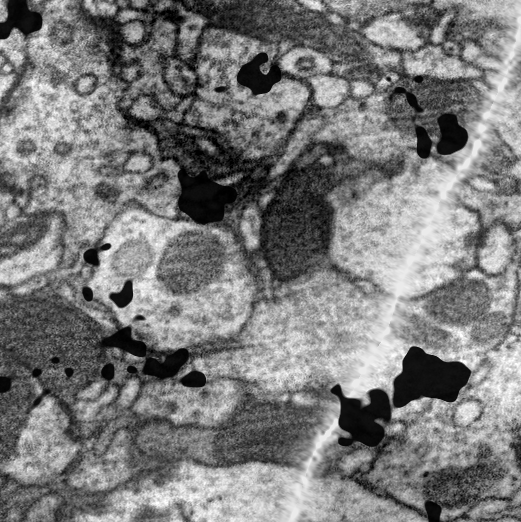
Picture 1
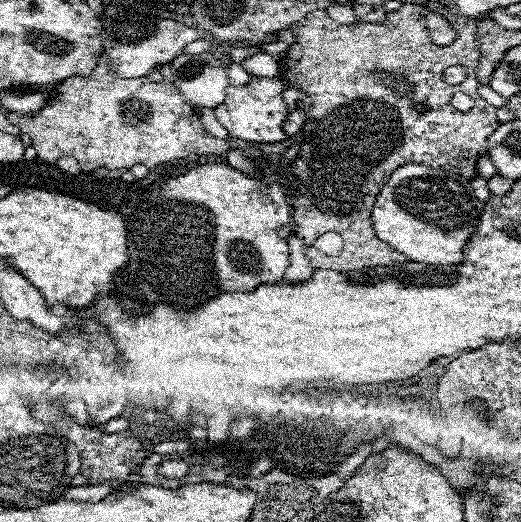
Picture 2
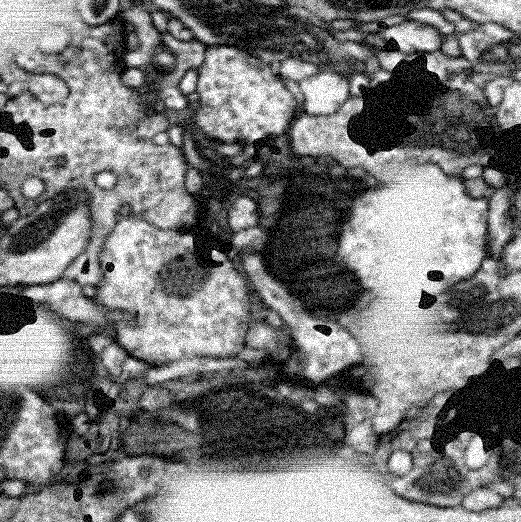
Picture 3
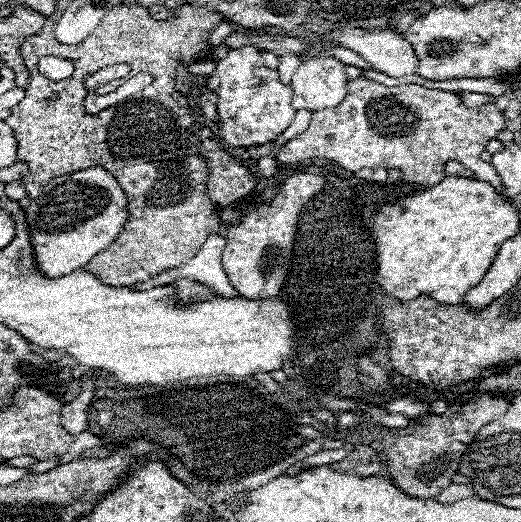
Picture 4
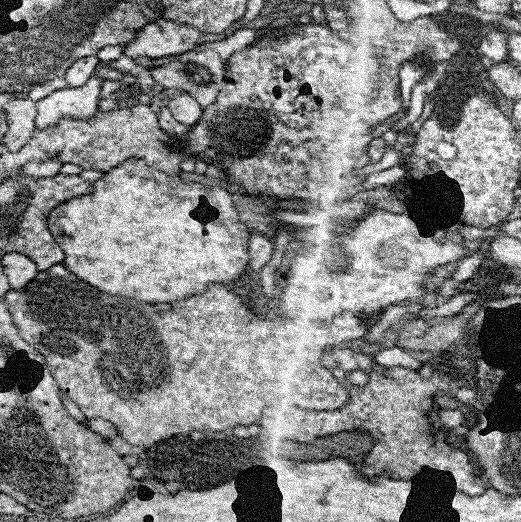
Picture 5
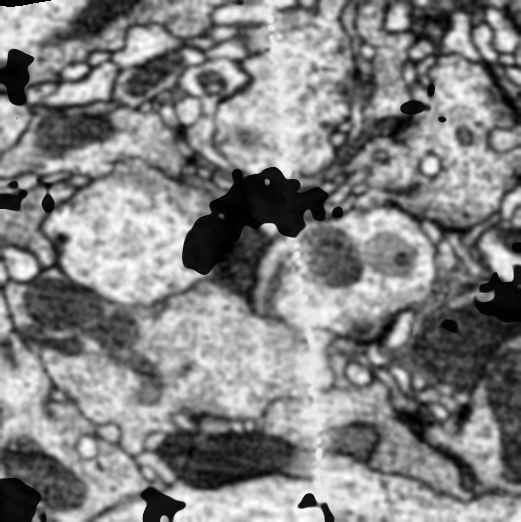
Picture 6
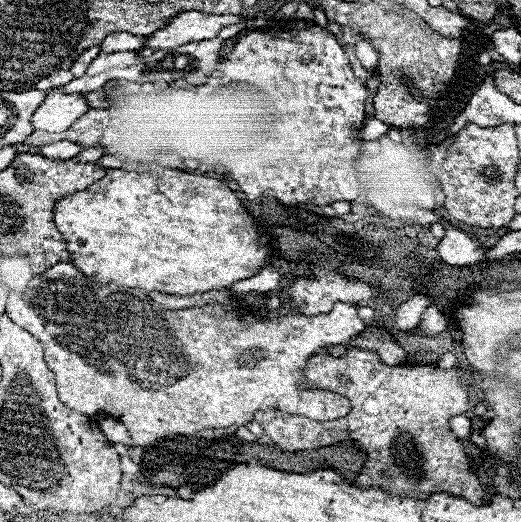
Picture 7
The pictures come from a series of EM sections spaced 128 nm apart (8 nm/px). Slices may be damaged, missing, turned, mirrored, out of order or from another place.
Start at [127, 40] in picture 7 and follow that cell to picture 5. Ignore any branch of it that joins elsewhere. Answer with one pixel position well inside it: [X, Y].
[111, 53]

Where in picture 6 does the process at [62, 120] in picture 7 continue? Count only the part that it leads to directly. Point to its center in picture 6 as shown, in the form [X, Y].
[99, 87]

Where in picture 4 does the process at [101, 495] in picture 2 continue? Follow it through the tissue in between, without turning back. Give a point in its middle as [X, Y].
[449, 496]

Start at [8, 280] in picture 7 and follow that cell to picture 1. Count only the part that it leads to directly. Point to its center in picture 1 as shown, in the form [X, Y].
[495, 249]

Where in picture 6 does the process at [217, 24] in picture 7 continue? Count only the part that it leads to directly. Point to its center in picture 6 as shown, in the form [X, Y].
[144, 43]

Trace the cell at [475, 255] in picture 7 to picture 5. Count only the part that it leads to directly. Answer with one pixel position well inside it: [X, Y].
[386, 259]

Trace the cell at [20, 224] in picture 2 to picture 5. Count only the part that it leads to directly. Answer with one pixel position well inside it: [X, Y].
[145, 236]

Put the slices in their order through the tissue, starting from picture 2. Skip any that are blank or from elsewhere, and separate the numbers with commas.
2, 4, 3, 1, 6, 5, 7

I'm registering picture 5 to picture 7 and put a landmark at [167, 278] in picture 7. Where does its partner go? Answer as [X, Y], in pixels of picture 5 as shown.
[166, 285]

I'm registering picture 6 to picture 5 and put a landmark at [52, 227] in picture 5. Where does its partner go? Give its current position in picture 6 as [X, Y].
[54, 230]

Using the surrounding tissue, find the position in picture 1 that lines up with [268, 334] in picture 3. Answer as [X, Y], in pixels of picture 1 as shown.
[272, 326]

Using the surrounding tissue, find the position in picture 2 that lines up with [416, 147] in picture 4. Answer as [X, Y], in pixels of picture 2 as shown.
[97, 146]

